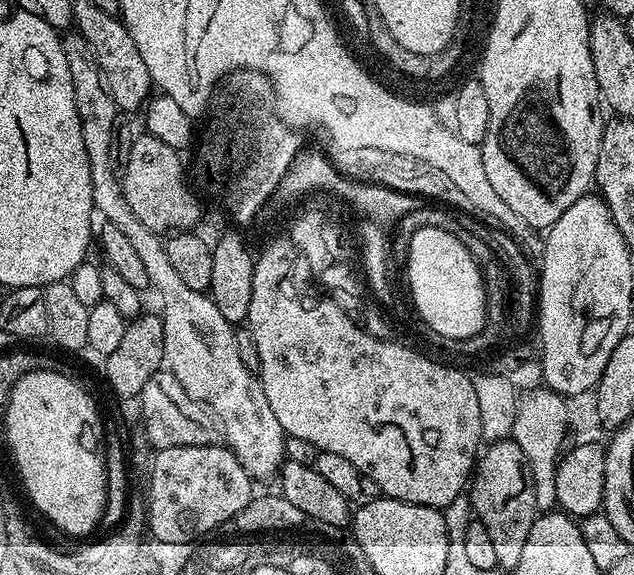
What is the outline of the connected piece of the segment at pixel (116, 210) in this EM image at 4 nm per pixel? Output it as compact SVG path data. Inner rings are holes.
M68 31L62 37L64 43L64 54L66 63L70 63L70 79L74 83L74 103L78 107L78 119L82 123L82 143L86 143L86 159L90 163L90 187L92 188L92 208L97 214L104 216L103 220L109 225L118 227L122 235L134 247L134 252L142 259L142 264L146 267L146 275L151 288L162 295L162 316L164 319L164 359L167 368L186 387L186 395L194 399L199 405L208 408L209 413L216 419L217 426L228 436L226 440L227 448L232 450L233 455L242 463L242 467L248 472L248 476L253 479L259 477L275 478L279 474L281 465L286 458L284 455L284 438L286 436L282 423L271 409L269 401L266 399L266 391L262 391L259 376L242 363L241 356L238 355L235 335L237 330L230 322L214 307L211 296L207 292L199 293L194 291L194 287L187 285L178 271L174 271L174 266L170 263L170 258L166 256L164 241L161 234L150 231L146 223L138 223L138 215L130 211L130 203L126 203L126 195L121 178L118 176L118 166L112 160L112 136L114 127L118 120L118 110L114 99L106 95L106 87L102 87L102 75L98 71L98 63L82 35L75 31Z

